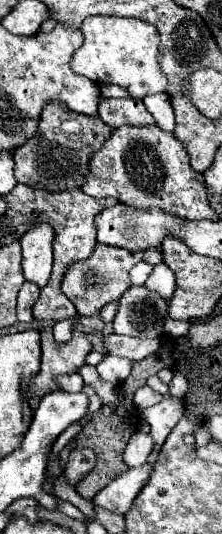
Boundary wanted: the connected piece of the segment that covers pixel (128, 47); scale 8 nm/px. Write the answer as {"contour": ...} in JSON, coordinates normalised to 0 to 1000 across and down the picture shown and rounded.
{"contour":[[[392,32],[365,47],[378,81],[338,96],[338,137],[428,155],[509,155],[581,174],[590,185],[644,185],[698,174],[761,174],[761,144],[716,125],[716,58],[698,47],[626,36],[554,32]]]}

